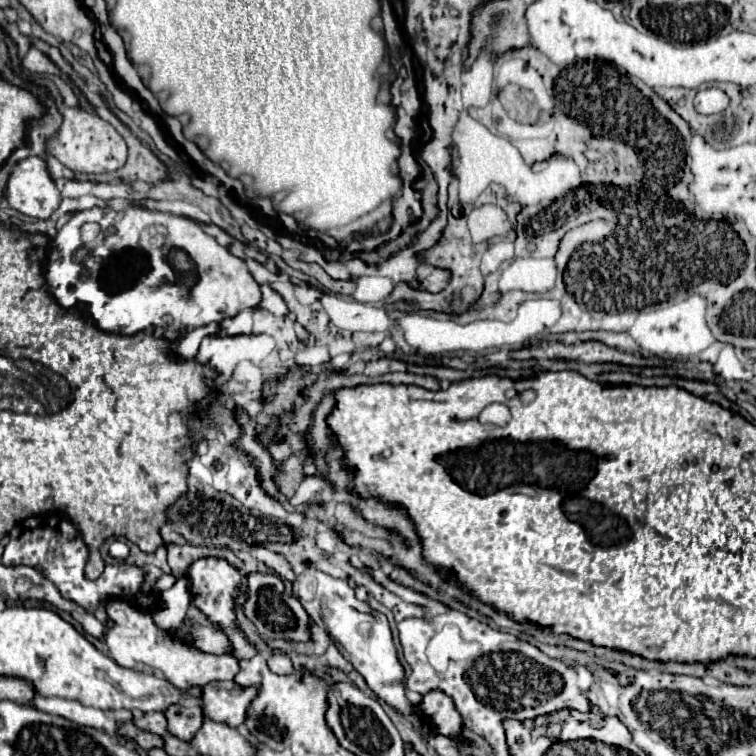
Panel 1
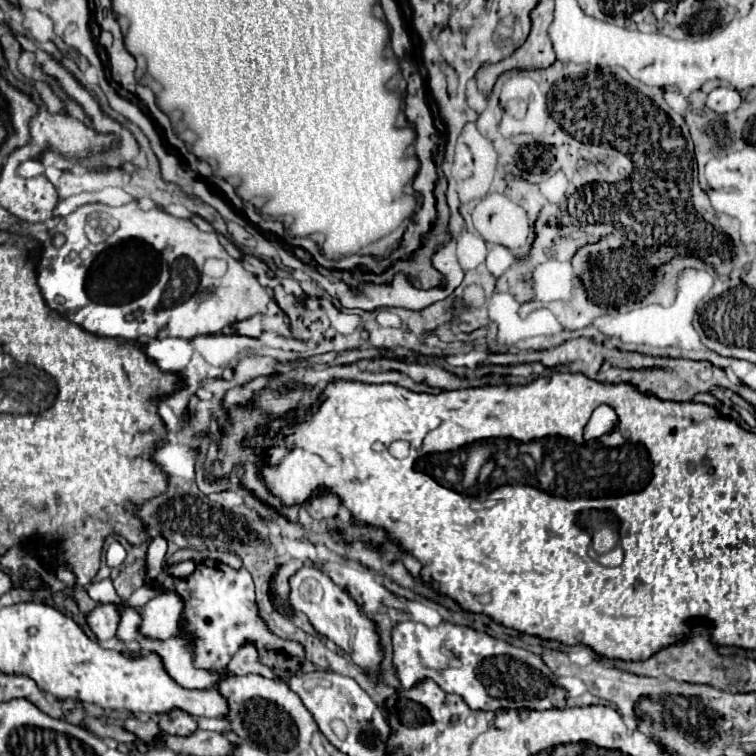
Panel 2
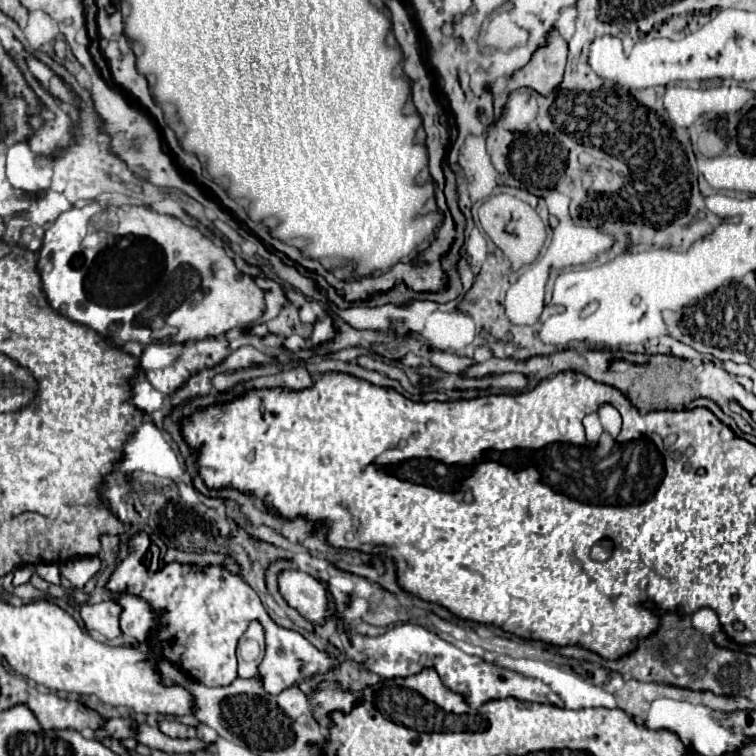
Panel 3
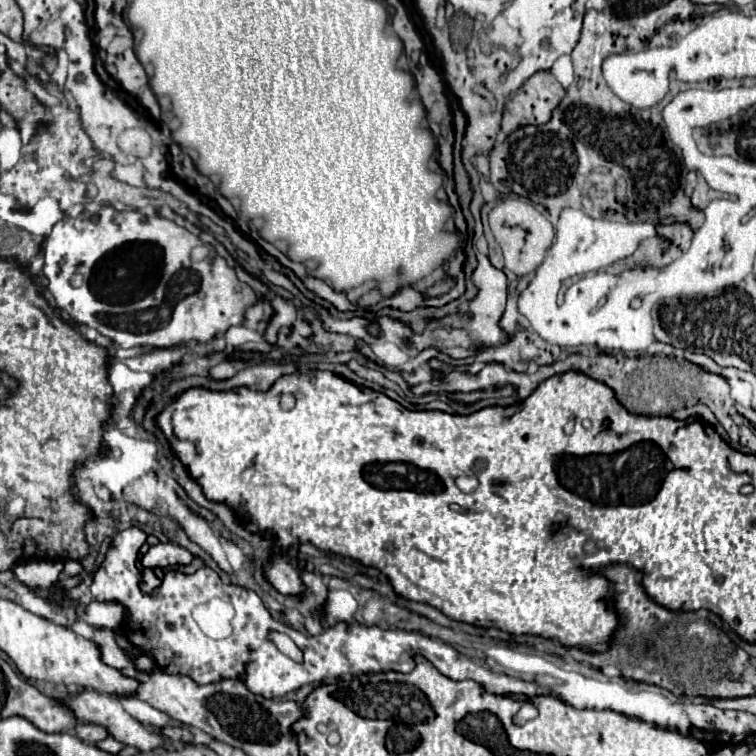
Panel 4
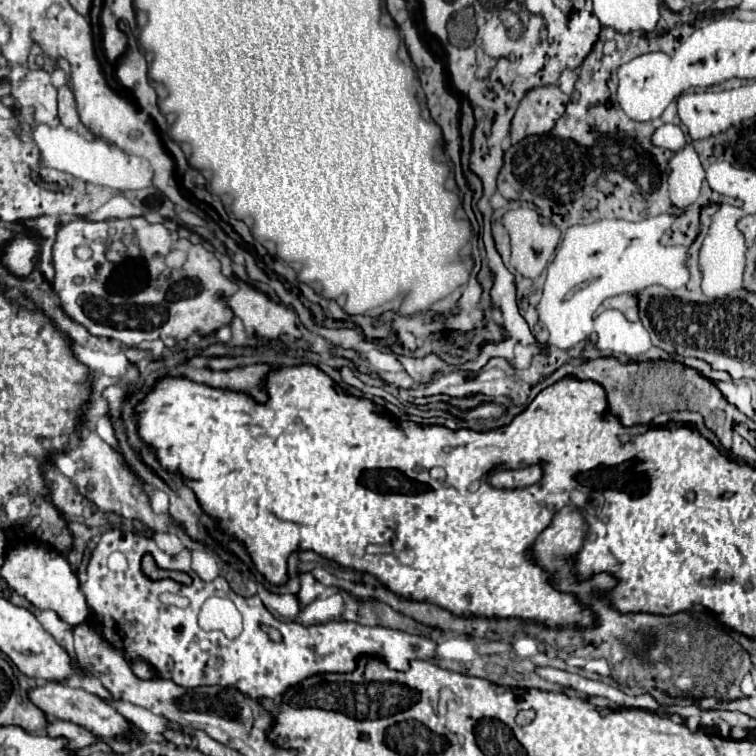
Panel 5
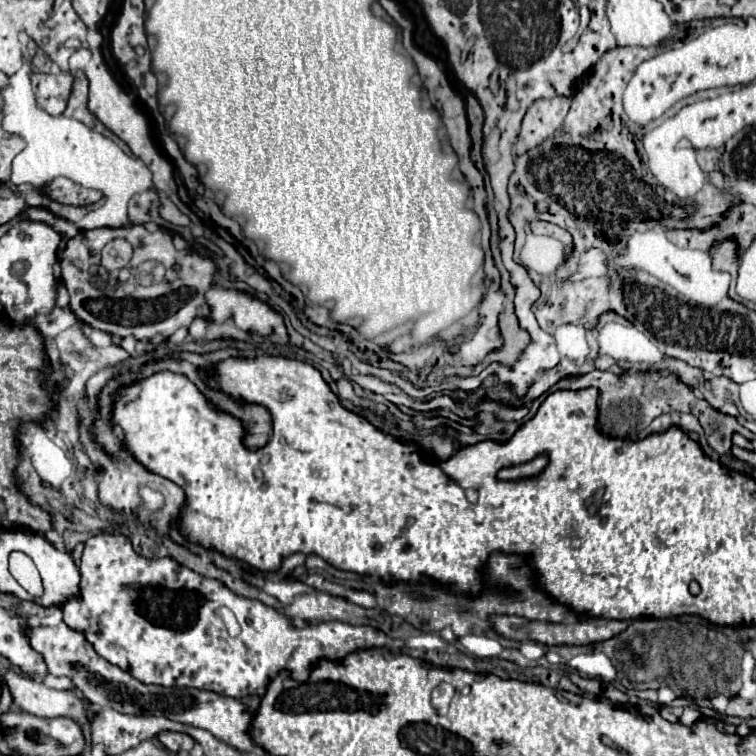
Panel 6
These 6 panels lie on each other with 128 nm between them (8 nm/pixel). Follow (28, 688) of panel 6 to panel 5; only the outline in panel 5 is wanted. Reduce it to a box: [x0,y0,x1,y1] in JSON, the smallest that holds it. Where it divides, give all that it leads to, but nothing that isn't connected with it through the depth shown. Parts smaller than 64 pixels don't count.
[28,682,130,740]

